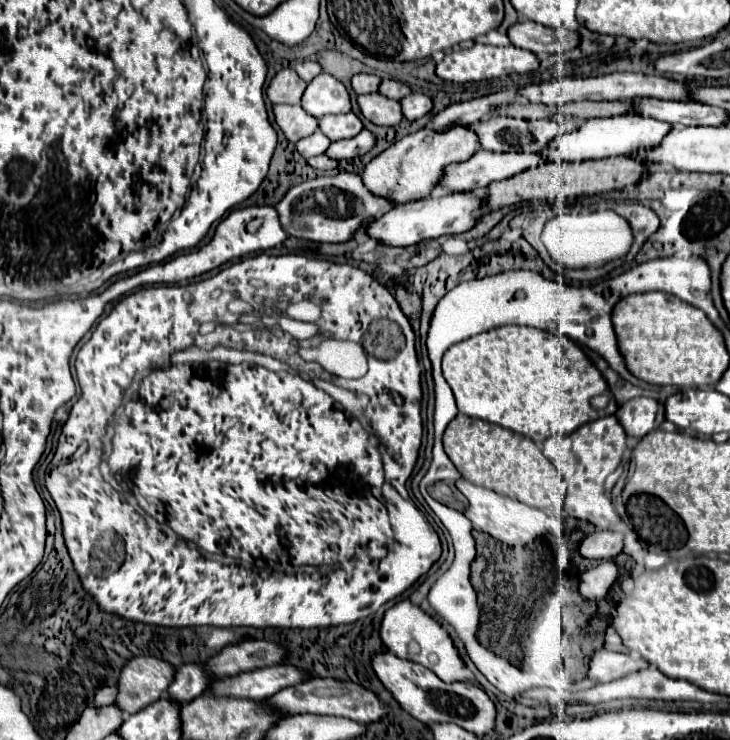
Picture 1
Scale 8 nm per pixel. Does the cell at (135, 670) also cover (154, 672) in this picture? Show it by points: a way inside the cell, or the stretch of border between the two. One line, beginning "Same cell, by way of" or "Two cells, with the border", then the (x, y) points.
Same cell, by way of (143, 676)

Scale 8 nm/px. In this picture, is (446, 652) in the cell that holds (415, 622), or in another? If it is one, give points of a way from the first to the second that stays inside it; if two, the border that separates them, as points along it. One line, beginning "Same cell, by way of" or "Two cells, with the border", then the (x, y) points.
Same cell, by way of (427, 641)

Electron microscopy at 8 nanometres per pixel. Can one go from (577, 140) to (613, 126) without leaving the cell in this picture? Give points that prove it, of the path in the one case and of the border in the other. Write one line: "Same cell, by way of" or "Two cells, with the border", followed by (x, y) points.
Same cell, by way of (595, 139)

